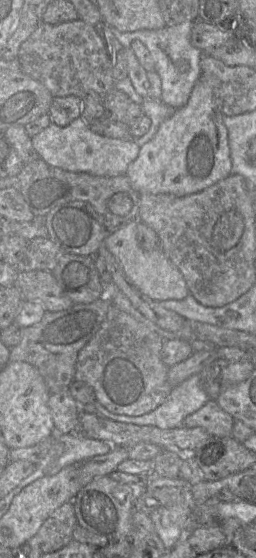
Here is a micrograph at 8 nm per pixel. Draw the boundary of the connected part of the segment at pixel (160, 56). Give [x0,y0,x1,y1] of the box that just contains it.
[111,21,203,109]

